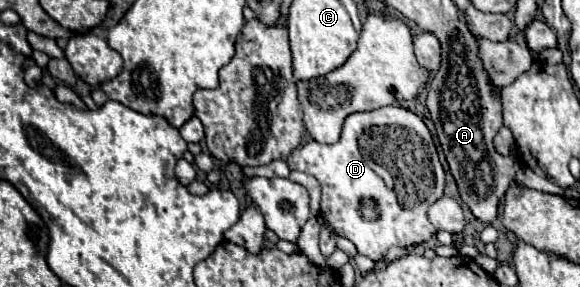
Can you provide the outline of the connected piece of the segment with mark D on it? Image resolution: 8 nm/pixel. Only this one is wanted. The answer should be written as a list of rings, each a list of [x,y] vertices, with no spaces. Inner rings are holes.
[[[383,106],[371,112],[355,112],[347,116],[337,144],[319,144],[309,140],[305,146],[291,152],[287,164],[291,170],[311,174],[319,180],[323,190],[321,216],[335,228],[337,234],[349,238],[357,246],[359,254],[365,254],[375,262],[381,260],[393,246],[413,250],[415,246],[431,240],[437,232],[427,218],[427,208],[443,196],[445,172],[429,128],[421,116],[407,108]],[[365,208],[373,208],[375,214],[363,214]]]

